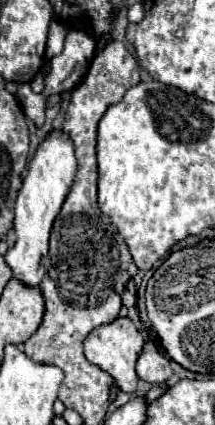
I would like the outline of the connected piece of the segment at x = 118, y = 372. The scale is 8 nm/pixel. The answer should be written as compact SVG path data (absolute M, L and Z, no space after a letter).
M118 317L118 319L114 319L114 323L104 323L102 327L96 327L94 331L90 331L90 335L86 337L86 343L84 343L84 355L90 363L108 371L116 379L116 385L122 391L134 393L136 383L138 383L138 375L136 375L134 367L136 367L138 355L142 351L142 345L144 345L144 339L142 339L140 331L136 329L136 325L128 317Z

